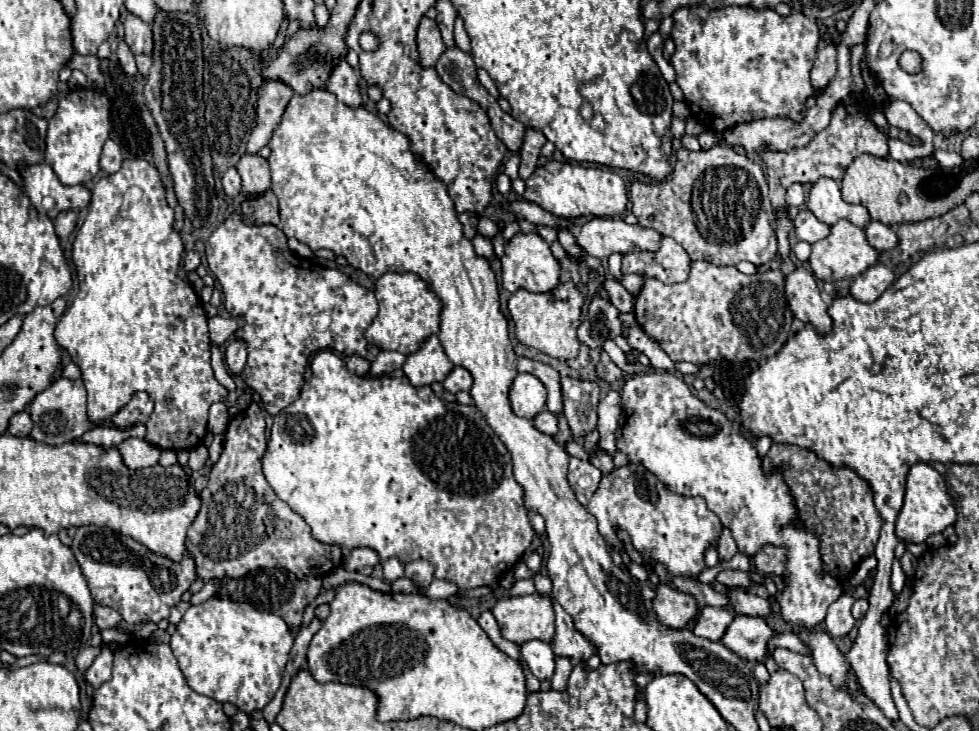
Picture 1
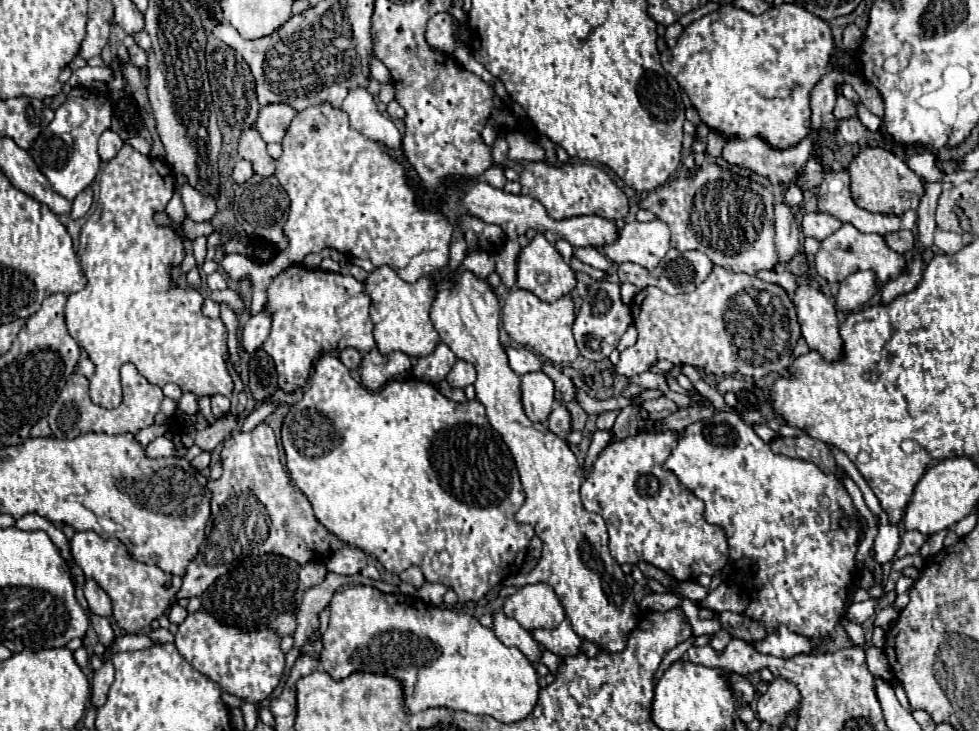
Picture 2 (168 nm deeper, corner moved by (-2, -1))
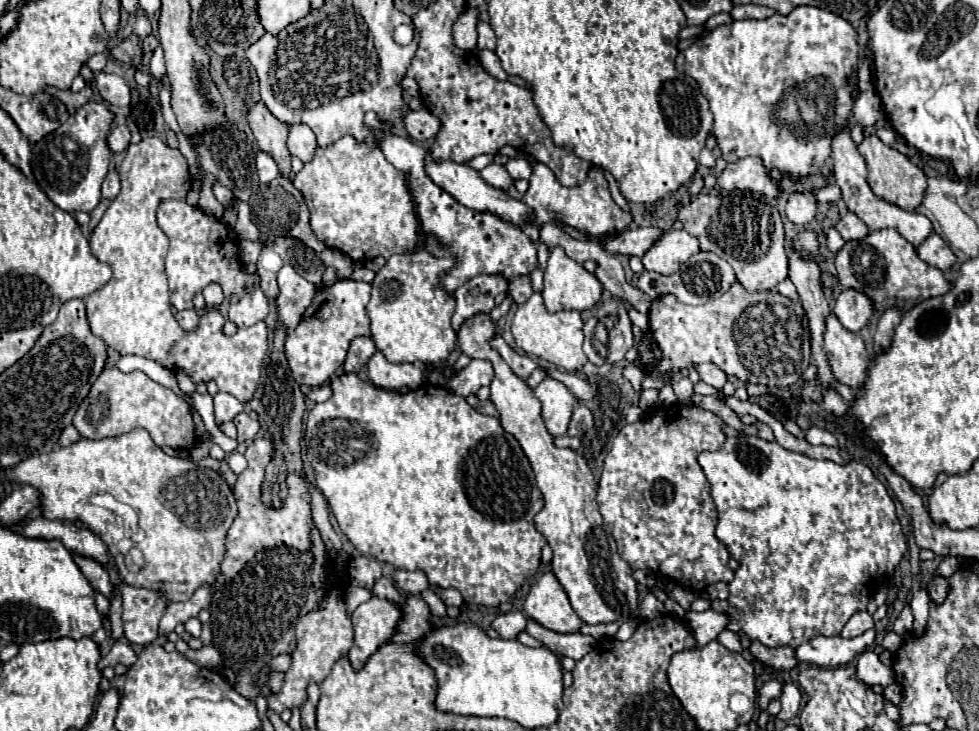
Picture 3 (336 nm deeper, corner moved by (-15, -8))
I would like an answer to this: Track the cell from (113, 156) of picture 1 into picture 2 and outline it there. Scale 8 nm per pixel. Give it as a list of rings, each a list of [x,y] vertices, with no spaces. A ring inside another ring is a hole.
[[[104,131],[100,141],[98,141],[98,153],[100,153],[100,159],[104,163],[112,161],[116,155],[118,155],[118,149],[124,145],[124,141],[114,133],[114,131]]]

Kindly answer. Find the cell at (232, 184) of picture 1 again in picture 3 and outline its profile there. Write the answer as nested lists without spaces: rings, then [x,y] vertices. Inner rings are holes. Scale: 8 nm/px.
[[[259,152],[257,154],[257,172],[259,172],[259,180],[261,182],[271,182],[279,176],[279,168],[275,164],[275,158],[267,152]]]

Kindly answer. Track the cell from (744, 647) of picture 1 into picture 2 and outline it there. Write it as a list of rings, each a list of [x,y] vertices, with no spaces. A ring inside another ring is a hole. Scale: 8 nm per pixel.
[[[780,625],[776,631],[768,633],[762,641],[754,641],[754,649],[764,655],[774,655],[774,657],[794,657],[800,653],[812,653],[814,645],[820,643],[822,639],[808,639],[802,635],[796,635],[788,631],[784,625]]]

